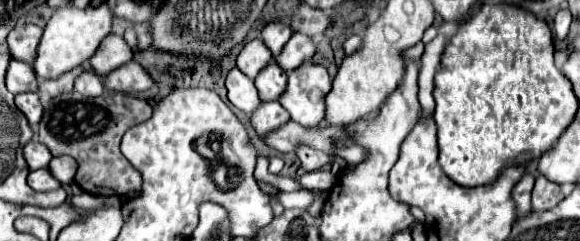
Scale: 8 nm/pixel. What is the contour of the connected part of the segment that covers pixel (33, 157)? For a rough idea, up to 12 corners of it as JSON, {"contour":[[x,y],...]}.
{"contour":[[37,140],[23,154],[31,170],[47,168],[51,152]]}

